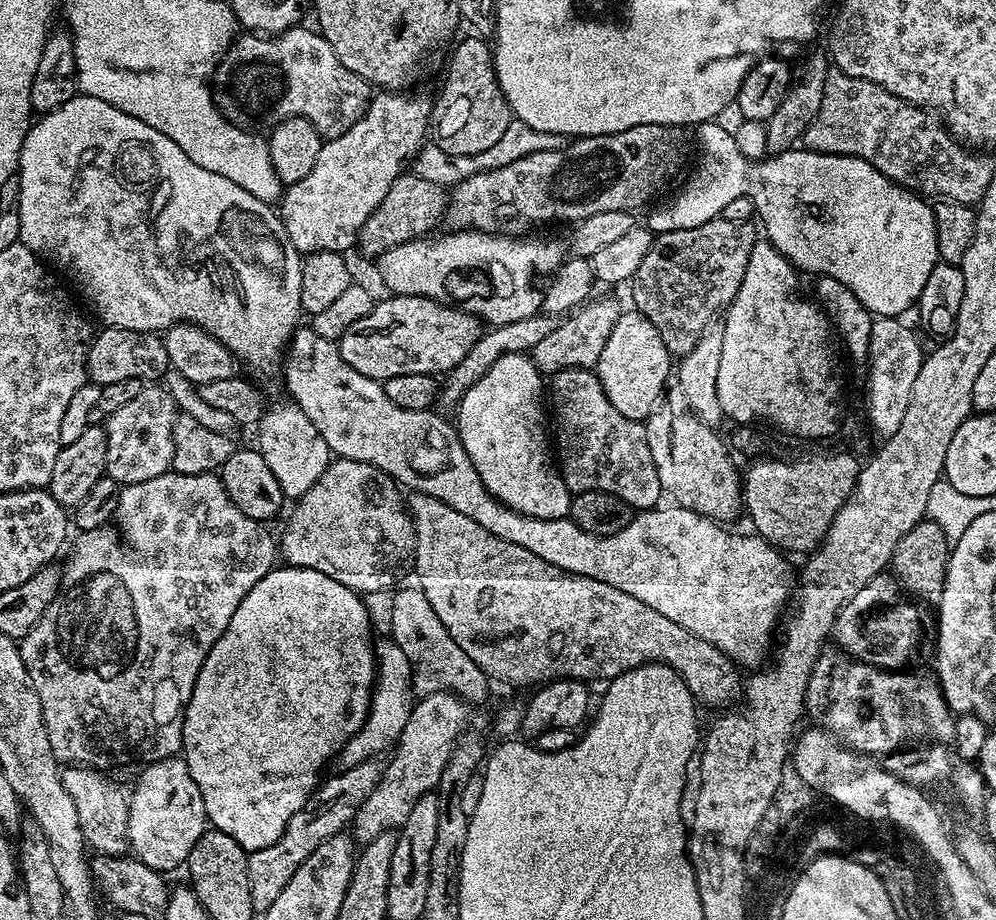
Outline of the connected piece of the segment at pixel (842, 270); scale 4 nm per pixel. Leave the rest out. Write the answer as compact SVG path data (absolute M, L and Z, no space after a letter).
M789 150L777 152L767 157L769 160L760 158L754 171L754 191L751 195L756 203L758 216L768 216L768 221L762 225L763 235L768 243L773 244L788 261L797 269L805 268L808 272L833 276L838 282L842 282L866 306L868 311L880 318L900 318L905 314L908 307L915 305L922 294L922 286L926 286L926 278L930 278L930 270L938 263L936 256L936 220L932 212L927 208L925 201L917 193L901 188L892 180L888 180L874 166L867 164L865 160L859 160L853 156L826 156L822 152L811 150Z

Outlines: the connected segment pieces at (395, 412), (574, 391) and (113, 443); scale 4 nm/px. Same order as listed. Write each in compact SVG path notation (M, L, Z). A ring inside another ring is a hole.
M300 326L300 327L297 327L297 329L296 329L296 331L295 331L295 332L293 332L293 333L292 333L292 339L291 339L291 341L290 341L290 347L289 347L289 348L288 348L288 349L287 349L287 352L286 352L286 355L285 355L285 356L284 356L284 357L283 357L283 360L282 360L282 369L283 369L283 368L284 368L284 384L285 384L285 386L286 386L286 387L288 387L288 390L289 390L289 392L290 392L290 393L291 393L291 394L292 394L292 396L291 396L291 399L292 399L292 400L293 400L293 403L295 403L295 404L297 404L297 405L299 405L299 407L300 407L300 409L301 409L301 410L302 410L302 412L303 412L303 413L304 413L304 414L306 414L306 418L310 418L310 422L314 422L314 430L318 430L318 434L322 434L322 438L323 438L323 439L324 439L324 441L325 441L325 442L326 442L326 446L327 446L327 447L328 447L328 451L329 451L329 453L331 453L331 455L332 455L332 456L333 456L333 457L336 457L336 458L341 458L341 459L344 459L344 460L358 460L358 461L360 461L360 462L366 462L366 463L367 463L367 464L369 464L369 465L370 465L370 466L374 466L374 467L375 467L375 468L377 468L377 469L378 469L378 471L379 471L379 472L384 472L384 473L386 473L386 475L387 475L387 476L391 476L391 477L392 477L392 479L393 479L393 481L396 481L396 482L399 482L399 483L400 483L400 484L401 484L401 485L404 485L404 486L416 486L416 485L418 485L418 486L419 486L419 488L421 488L421 489L422 489L422 490L426 490L426 491L428 491L428 492L429 492L429 493L430 493L430 494L431 494L431 495L432 495L432 497L434 497L434 498L440 498L440 496L479 496L479 498L484 498L484 497L485 497L485 496L486 496L486 494L487 494L487 490L486 490L486 486L485 486L485 485L484 485L484 483L483 483L483 482L482 482L482 478L478 478L478 470L477 470L477 469L476 469L476 467L475 467L475 466L474 466L474 462L473 462L473 461L472 461L472 460L471 460L471 459L470 459L470 457L469 457L469 456L468 456L468 455L467 455L467 454L466 454L466 450L465 450L465 449L464 449L464 444L463 444L463 443L462 443L462 442L461 442L461 441L460 441L460 438L459 438L459 435L458 435L458 432L457 432L457 429L456 429L456 428L455 428L455 427L453 427L453 425L452 425L452 428L451 428L451 426L450 426L450 425L448 425L448 424L447 424L447 422L446 422L446 421L444 421L444 420L443 420L443 418L442 418L442 417L440 417L440 416L435 416L435 414L434 414L434 413L435 413L435 411L432 411L432 410L427 410L427 411L424 411L424 410L410 410L410 409L403 409L403 408L402 408L402 406L398 406L398 405L396 405L396 404L395 404L395 403L394 403L394 402L392 402L392 401L391 401L391 400L390 400L390 398L388 398L388 397L387 397L387 394L386 394L386 390L385 390L385 389L384 389L384 386L383 386L383 383L381 383L381 381L379 381L379 380L375 380L375 379L374 379L374 378L366 378L366 374L358 374L358 370L354 370L354 366L350 366L350 365L349 365L349 364L348 364L348 363L347 363L347 362L346 362L346 361L344 361L344 359L343 359L343 358L342 358L342 354L341 354L341 353L340 353L340 349L339 349L339 347L337 347L337 345L336 345L336 344L335 344L335 343L333 343L333 341L330 341L330 340L327 340L327 339L326 339L326 338L322 338L322 337L321 337L321 336L320 336L320 335L318 335L318 334L317 334L317 333L316 333L316 332L313 332L313 331L312 331L312 329L311 329L311 327L308 327L308 326ZM448 459L452 459L452 468L432 468L432 469L430 469L430 470L429 470L429 472L424 472L424 471L426 471L426 470L427 470L427 468L428 468L428 467L430 467L430 466L431 466L431 464L432 464L432 463L436 463L436 464L444 464L444 463L446 463L446 462L447 462L447 460L448 460Z
M564 368L551 380L550 412L556 415L554 444L558 449L558 467L571 492L614 494L614 498L622 498L636 514L657 507L659 500L656 499L662 496L662 489L654 458L650 458L650 442L646 442L644 424L639 420L627 420L610 406L610 398L606 398L595 371Z
M160 386L141 387L138 398L130 398L126 406L118 406L114 414L106 418L106 466L104 471L121 486L134 482L146 482L146 478L158 478L169 471L174 454L174 422L178 415L176 404Z

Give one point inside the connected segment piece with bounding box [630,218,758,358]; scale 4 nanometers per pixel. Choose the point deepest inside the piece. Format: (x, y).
(673, 288)

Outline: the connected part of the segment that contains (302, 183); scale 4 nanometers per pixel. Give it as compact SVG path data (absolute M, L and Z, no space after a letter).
M380 90L373 95L372 99L368 102L368 108L364 112L364 116L358 122L354 122L354 126L350 126L350 130L346 130L346 134L342 134L333 140L324 140L320 145L320 153L314 162L314 166L308 174L306 174L298 182L287 185L283 189L282 199L278 204L278 215L284 221L284 234L291 245L297 252L307 254L309 252L338 252L341 254L347 253L347 248L357 243L362 226L366 222L366 218L370 218L372 211L378 206L378 202L382 202L382 198L386 196L386 190L393 182L395 182L400 175L402 169L400 168L409 163L415 157L416 153L420 151L422 145L425 143L424 128L429 127L430 124L430 100L424 96L408 96L412 94L405 94L400 90Z

